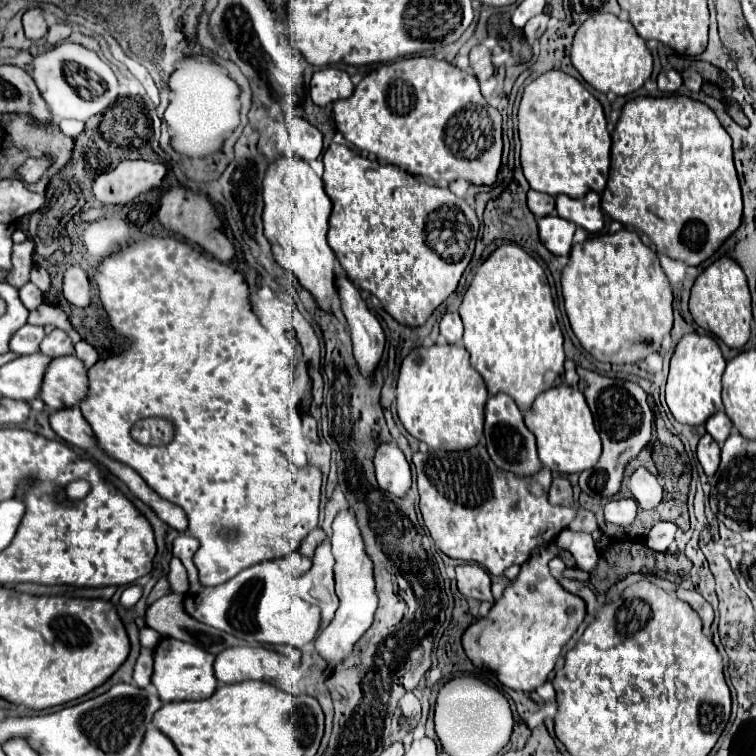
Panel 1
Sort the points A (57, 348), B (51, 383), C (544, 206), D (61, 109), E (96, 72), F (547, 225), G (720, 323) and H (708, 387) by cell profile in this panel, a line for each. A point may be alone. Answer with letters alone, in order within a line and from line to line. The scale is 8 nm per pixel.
A
B
C
D E
F
G
H

